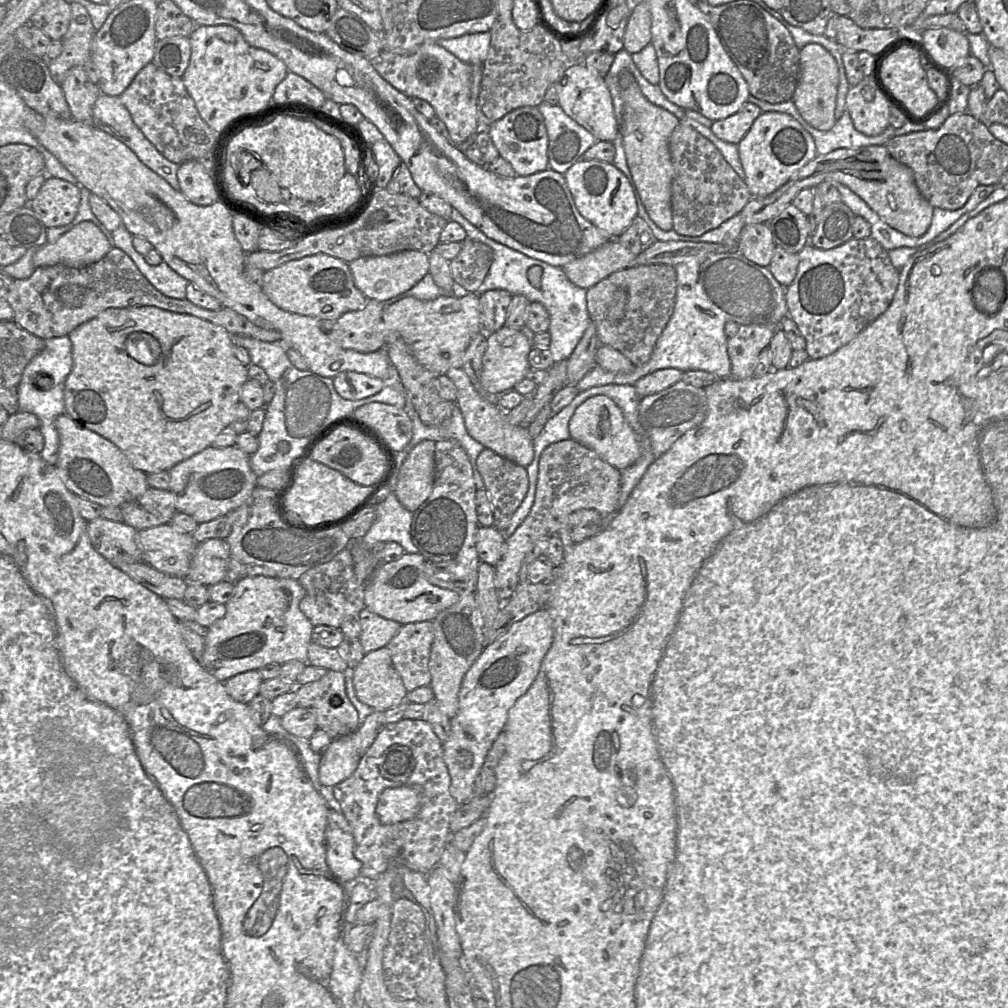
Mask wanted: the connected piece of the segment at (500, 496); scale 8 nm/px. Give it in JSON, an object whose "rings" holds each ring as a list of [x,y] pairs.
{"rings":[[[488,448],[479,454],[476,465],[490,497],[493,526],[505,531],[527,494],[527,470]]]}

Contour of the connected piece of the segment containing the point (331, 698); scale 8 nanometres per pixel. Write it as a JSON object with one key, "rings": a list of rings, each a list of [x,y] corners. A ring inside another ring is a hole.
{"rings":[[[328,670],[321,679],[304,685],[297,685],[297,705],[310,710],[316,716],[318,729],[325,731],[333,740],[355,732],[359,725],[358,712],[346,693],[343,672]]]}

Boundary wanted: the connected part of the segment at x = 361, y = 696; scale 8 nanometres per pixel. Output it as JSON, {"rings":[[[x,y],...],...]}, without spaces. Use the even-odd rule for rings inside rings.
{"rings":[[[387,646],[368,652],[354,669],[353,685],[358,699],[374,710],[386,711],[405,699],[407,690],[394,668]]]}

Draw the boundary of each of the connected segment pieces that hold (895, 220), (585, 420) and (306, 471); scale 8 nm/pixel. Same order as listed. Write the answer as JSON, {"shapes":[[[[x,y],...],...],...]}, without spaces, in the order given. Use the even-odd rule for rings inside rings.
{"shapes":[[[[870,145],[817,154],[778,190],[764,198],[752,198],[740,212],[745,225],[768,223],[791,204],[802,189],[814,188],[824,181],[838,181],[846,185],[883,221],[909,237],[923,235],[931,224],[934,207],[916,187],[911,169],[894,159],[885,145]]],[[[595,395],[584,401],[574,412],[569,422],[571,439],[597,453],[605,462],[620,471],[633,465],[640,457],[638,436],[613,400],[604,395]]],[[[311,457],[298,469],[295,484],[285,498],[285,511],[310,526],[336,519],[355,507],[371,491],[372,486],[359,485],[337,470]]]]}

